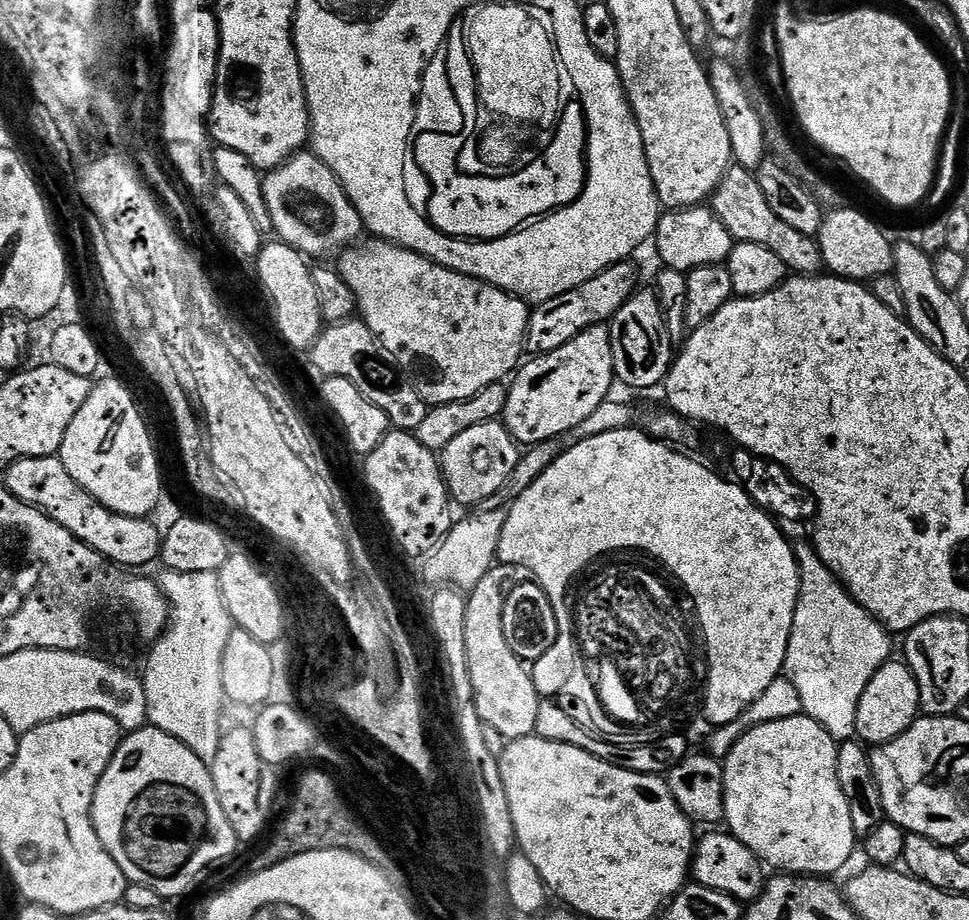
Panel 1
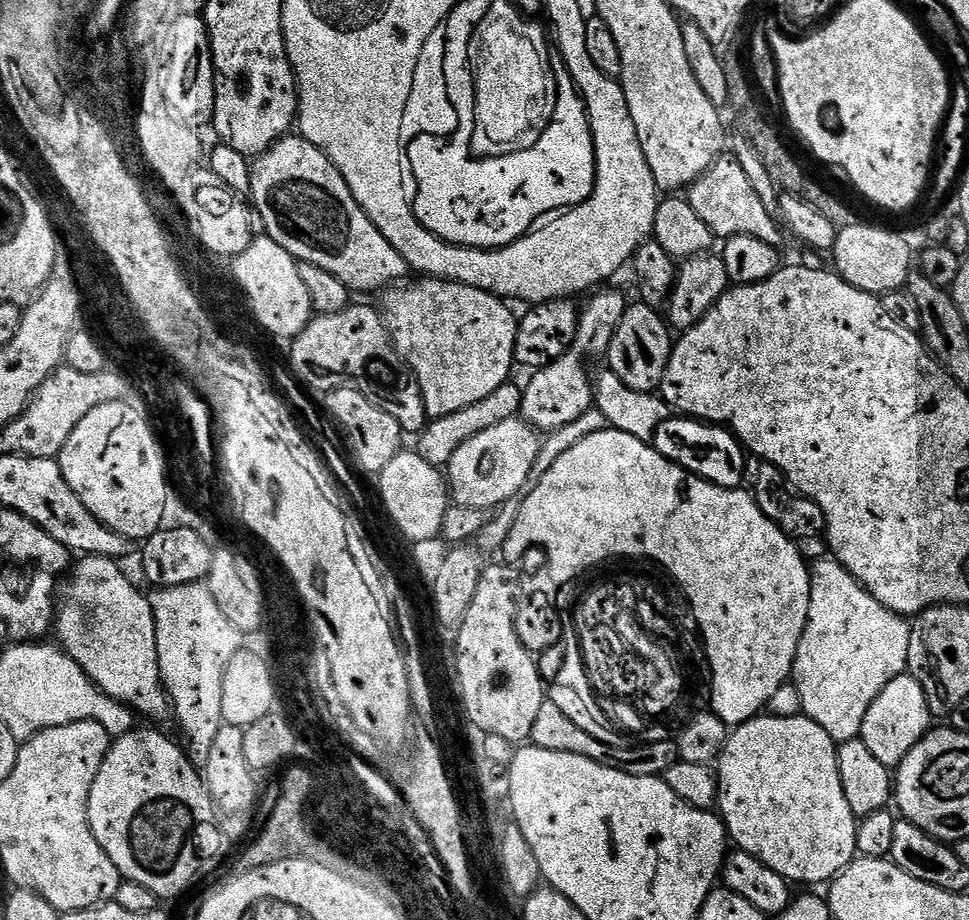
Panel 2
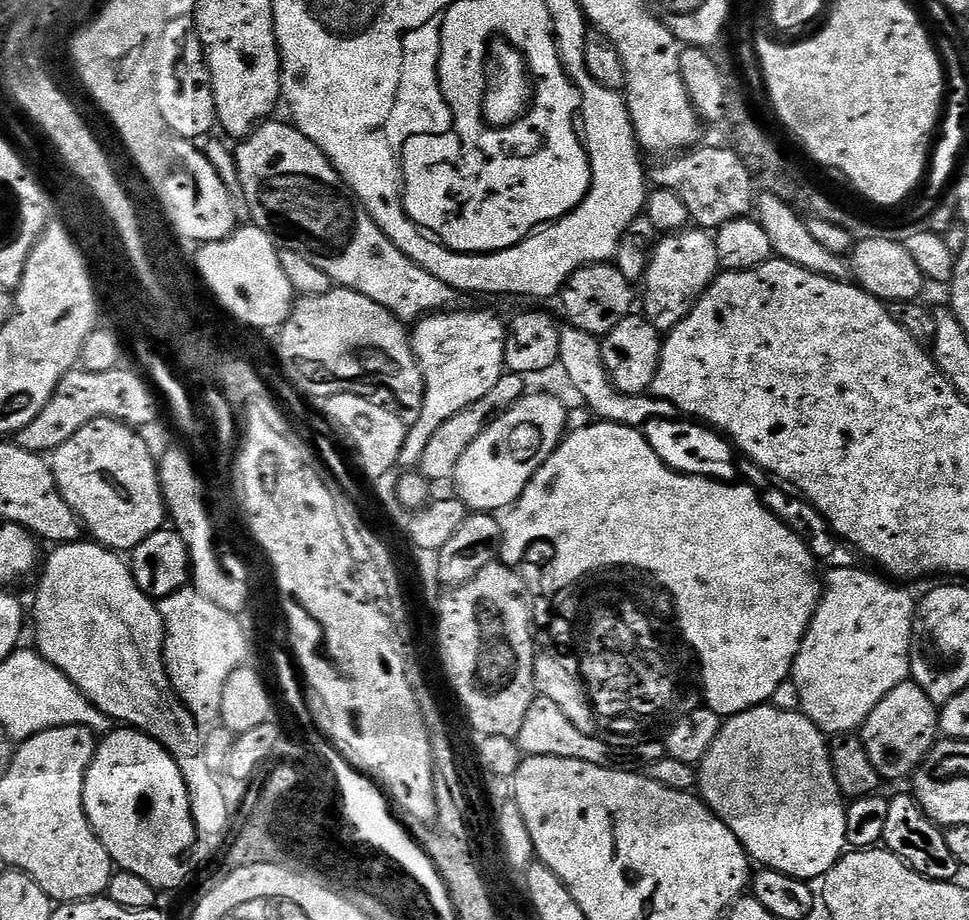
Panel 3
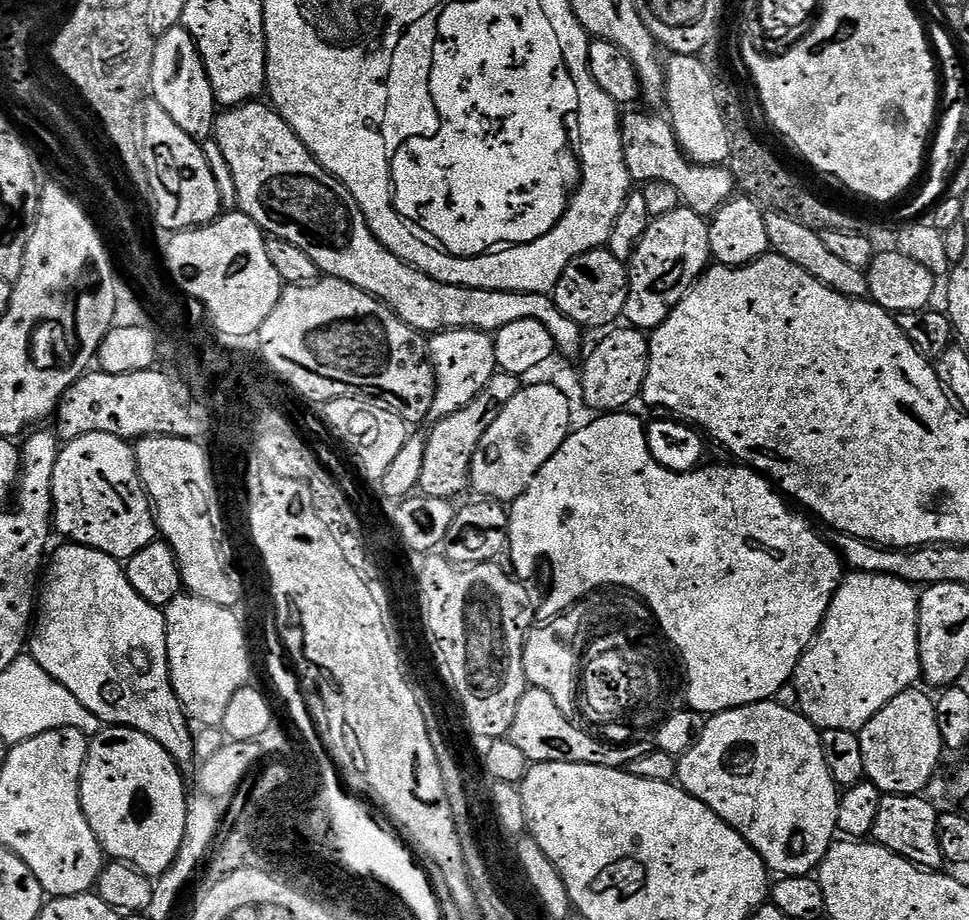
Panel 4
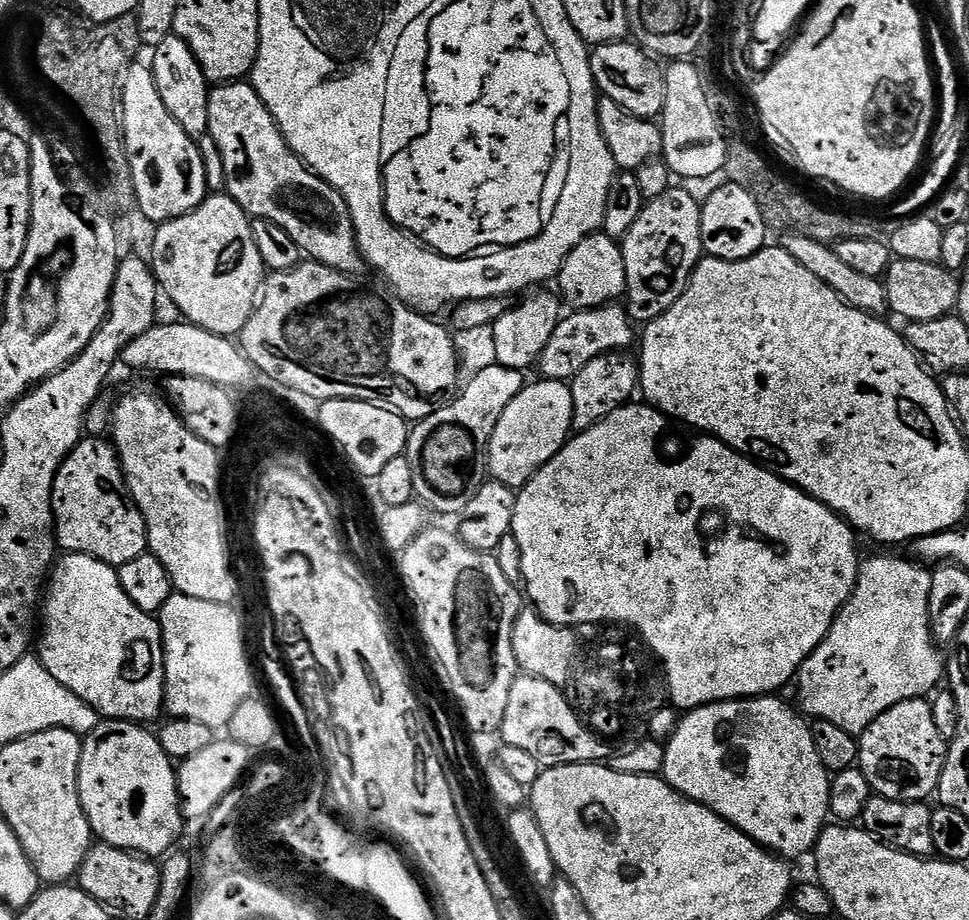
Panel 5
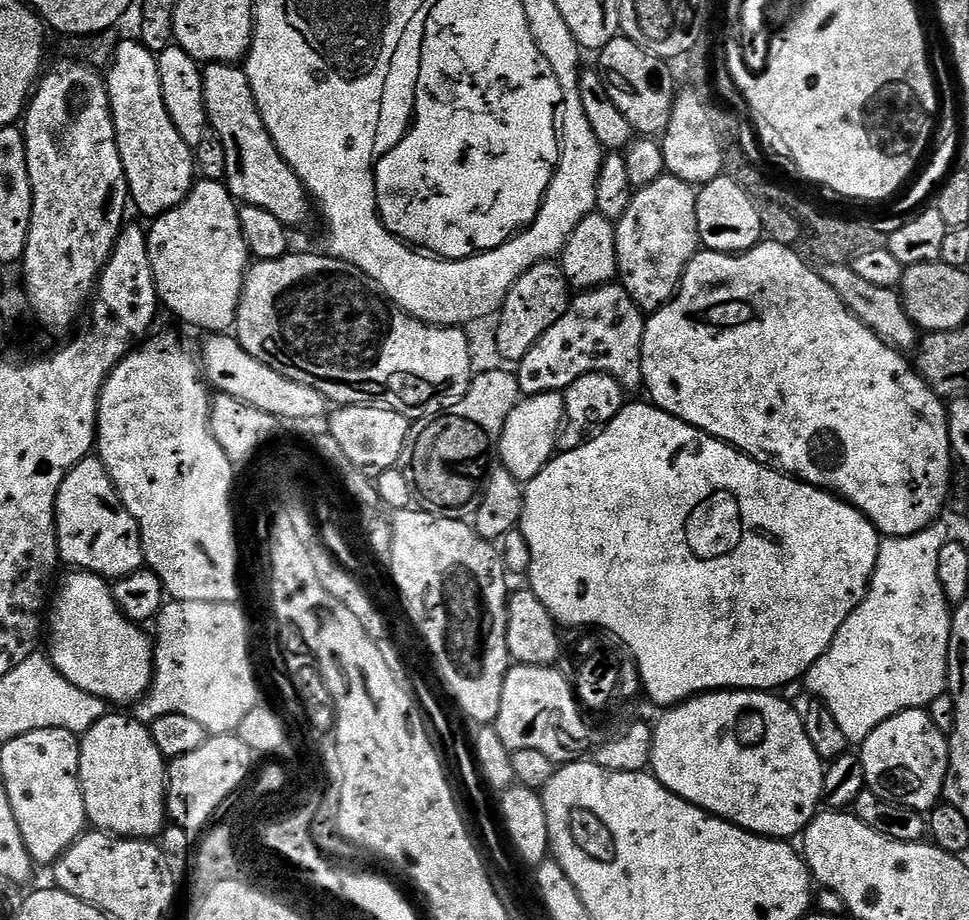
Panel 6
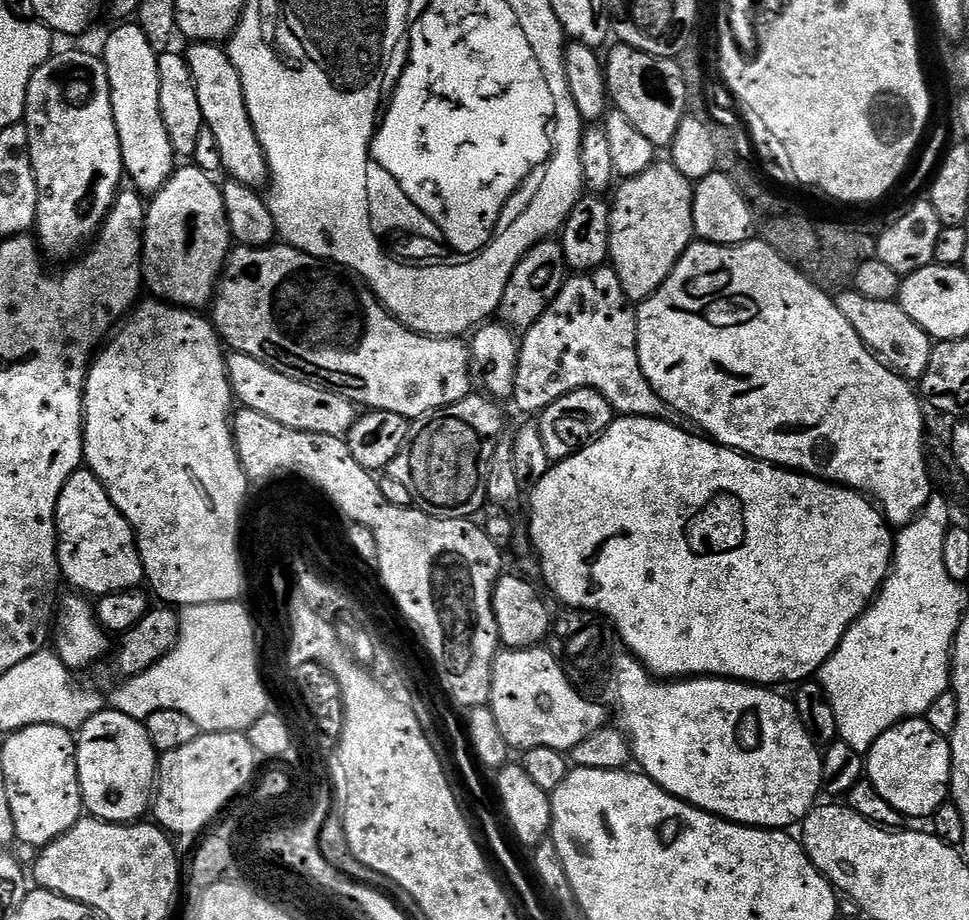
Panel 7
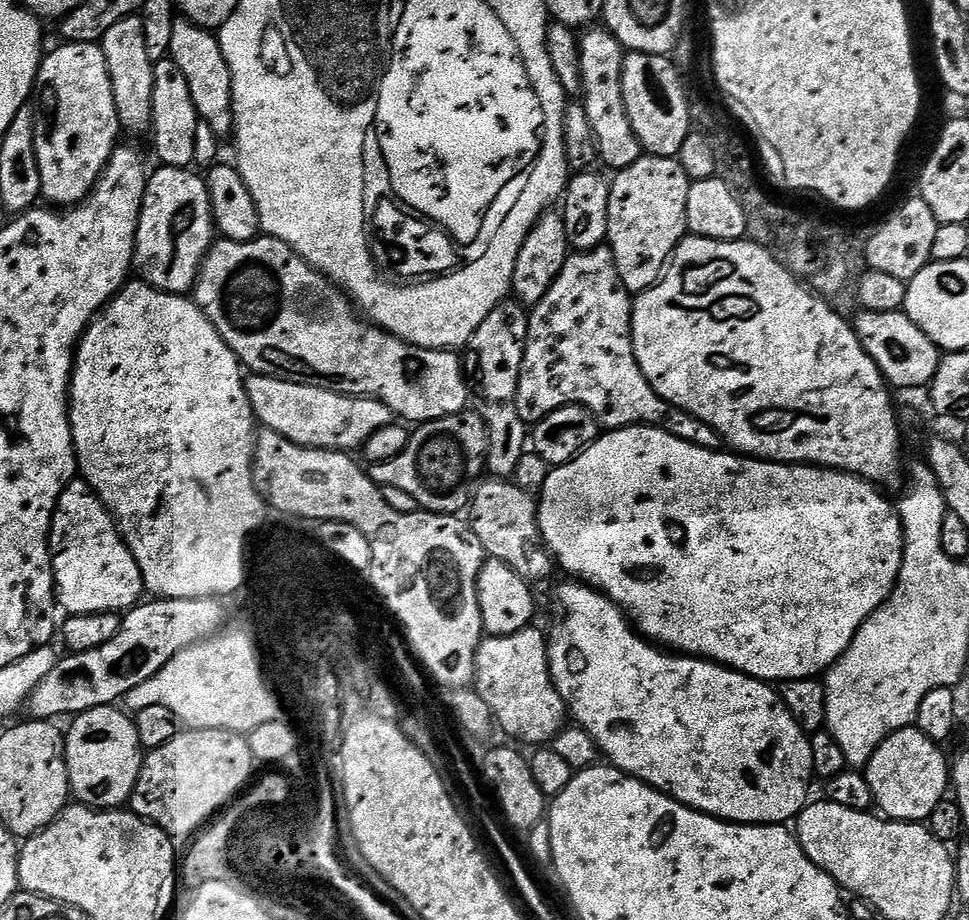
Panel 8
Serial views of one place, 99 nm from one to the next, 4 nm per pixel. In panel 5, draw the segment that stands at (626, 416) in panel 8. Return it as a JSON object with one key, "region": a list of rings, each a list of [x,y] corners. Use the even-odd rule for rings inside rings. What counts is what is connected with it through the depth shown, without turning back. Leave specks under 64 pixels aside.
{"region":[[[619,303],[607,304],[604,308],[569,311],[554,330],[546,350],[542,350],[538,365],[538,371],[541,372],[539,375],[546,380],[571,381],[578,374],[578,370],[586,366],[586,362],[594,362],[594,358],[608,352],[624,352],[631,344],[633,347],[632,327],[632,317]]]}

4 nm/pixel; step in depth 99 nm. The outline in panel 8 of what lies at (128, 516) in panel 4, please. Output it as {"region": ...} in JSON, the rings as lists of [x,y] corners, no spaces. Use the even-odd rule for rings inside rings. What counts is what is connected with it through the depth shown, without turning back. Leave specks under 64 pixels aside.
{"region":[[[82,478],[69,482],[58,498],[50,547],[56,599],[68,616],[99,612],[124,614],[141,603],[140,595],[146,592],[142,570],[138,570],[138,562],[124,543],[112,513]]]}

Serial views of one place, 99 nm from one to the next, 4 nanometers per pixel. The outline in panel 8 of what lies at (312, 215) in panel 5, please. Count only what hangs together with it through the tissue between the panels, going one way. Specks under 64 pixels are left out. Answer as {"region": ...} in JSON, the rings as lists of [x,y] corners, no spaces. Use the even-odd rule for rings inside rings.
{"region":[[[180,18],[173,26],[173,37],[170,38],[168,56],[186,74],[186,83],[190,86],[190,95],[194,98],[194,106],[198,110],[201,121],[214,130],[218,138],[231,137],[232,126],[232,79],[230,66],[222,54],[219,39],[209,29],[191,24],[189,20]]]}

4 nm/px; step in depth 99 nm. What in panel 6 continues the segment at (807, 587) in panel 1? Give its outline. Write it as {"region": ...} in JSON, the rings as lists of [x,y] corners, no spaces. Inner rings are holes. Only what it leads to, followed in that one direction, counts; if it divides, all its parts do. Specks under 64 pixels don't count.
{"region":[[[943,522],[930,524],[921,532],[915,532],[909,536],[893,536],[881,539],[878,562],[874,566],[874,574],[868,584],[868,592],[865,594],[864,600],[848,615],[846,622],[842,622],[838,634],[834,634],[834,642],[826,650],[826,654],[822,654],[822,658],[818,658],[818,662],[814,662],[814,666],[810,666],[810,670],[805,672],[802,677],[805,689],[809,693],[813,692],[811,695],[822,701],[830,710],[830,714],[834,714],[834,718],[838,721],[838,727],[842,729],[842,734],[846,734],[849,745],[859,746],[863,744],[864,739],[878,725],[886,722],[886,718],[911,708],[927,709],[928,705],[934,702],[934,698],[945,695],[948,687],[948,643],[950,642],[952,608],[950,607],[950,601],[946,598],[943,586],[938,582],[938,554],[942,554],[942,546],[949,543],[949,540],[948,528]]]}

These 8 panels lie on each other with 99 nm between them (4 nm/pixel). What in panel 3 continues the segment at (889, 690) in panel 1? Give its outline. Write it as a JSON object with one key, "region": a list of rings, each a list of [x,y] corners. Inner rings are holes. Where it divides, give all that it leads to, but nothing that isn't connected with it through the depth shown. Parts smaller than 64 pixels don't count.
{"region":[[[905,682],[894,686],[894,690],[874,706],[870,718],[866,718],[864,723],[862,739],[866,754],[870,754],[870,762],[874,762],[874,770],[878,770],[881,781],[907,781],[924,763],[928,751],[938,743],[939,732],[938,705],[916,683]]]}

